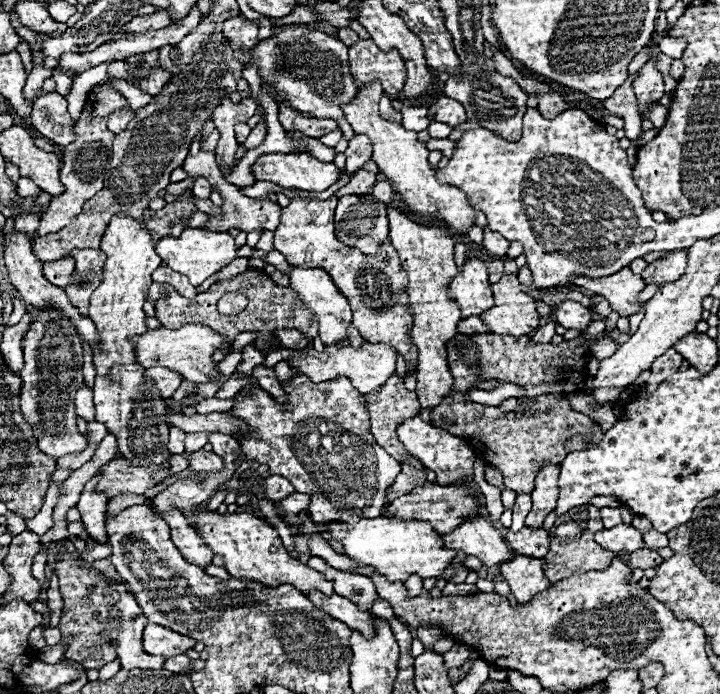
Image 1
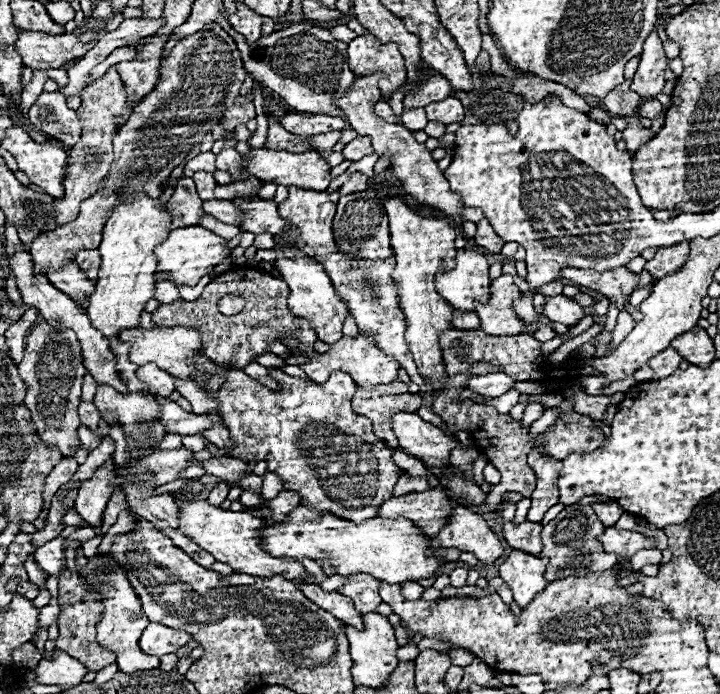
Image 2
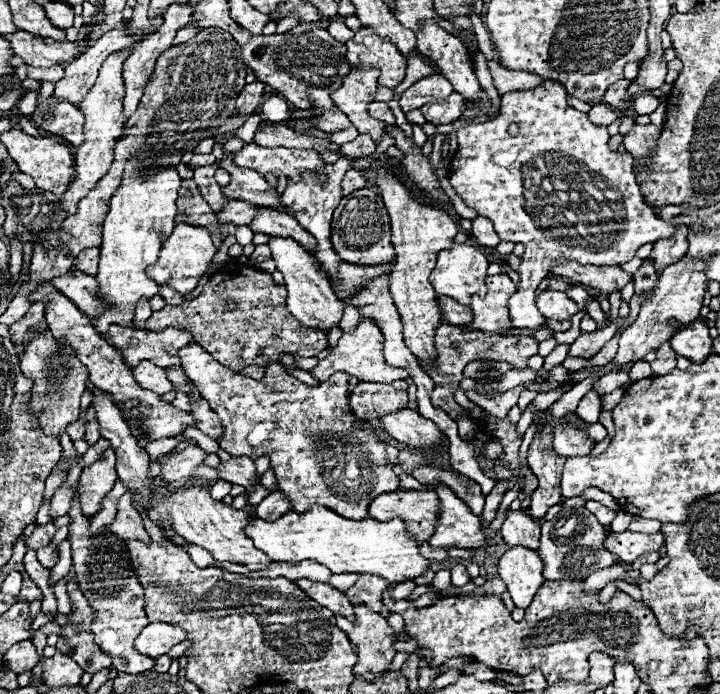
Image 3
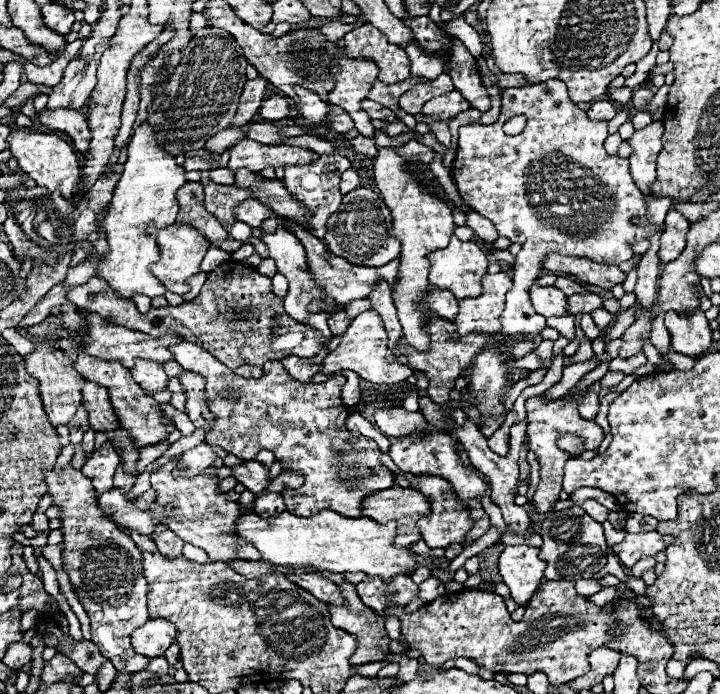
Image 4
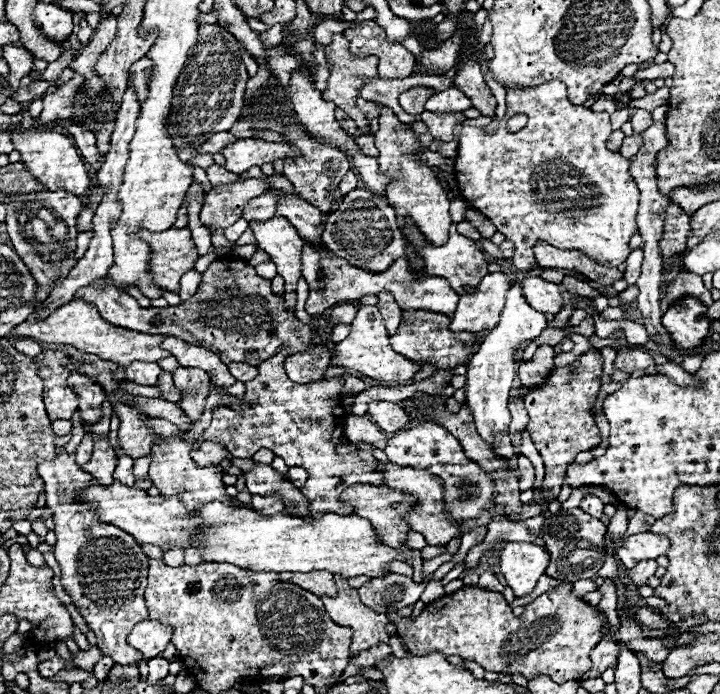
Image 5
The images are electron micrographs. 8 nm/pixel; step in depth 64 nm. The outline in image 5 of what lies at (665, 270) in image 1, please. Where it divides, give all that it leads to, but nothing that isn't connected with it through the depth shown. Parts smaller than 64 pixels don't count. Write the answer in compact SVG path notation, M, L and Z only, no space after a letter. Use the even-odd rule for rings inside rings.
M670 202L664 210L664 234L660 240L662 256L674 256L686 248L690 230L690 216L676 202Z

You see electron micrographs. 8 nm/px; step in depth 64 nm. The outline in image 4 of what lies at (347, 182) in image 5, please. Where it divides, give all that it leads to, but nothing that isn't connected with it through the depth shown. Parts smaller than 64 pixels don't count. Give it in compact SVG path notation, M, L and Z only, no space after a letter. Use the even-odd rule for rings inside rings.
M346 170L344 174L342 174L342 180L340 180L340 192L342 194L348 194L350 190L354 190L354 188L358 188L360 186L360 176L358 176L358 172L356 170Z

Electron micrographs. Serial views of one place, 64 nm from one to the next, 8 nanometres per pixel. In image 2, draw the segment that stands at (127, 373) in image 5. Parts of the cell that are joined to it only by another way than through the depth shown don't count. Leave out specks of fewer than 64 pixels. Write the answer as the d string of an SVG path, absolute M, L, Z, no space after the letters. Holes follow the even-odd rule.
M148 362L146 366L140 366L136 370L136 374L138 374L138 380L142 380L152 394L168 398L176 390L172 374L160 370L158 366L154 366L154 362Z

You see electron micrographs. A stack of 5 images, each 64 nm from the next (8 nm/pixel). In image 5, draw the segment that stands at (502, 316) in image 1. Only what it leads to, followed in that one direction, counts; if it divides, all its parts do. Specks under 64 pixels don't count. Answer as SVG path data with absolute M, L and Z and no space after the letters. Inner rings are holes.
M504 272L486 274L476 290L460 296L456 312L450 316L450 330L454 332L484 332L492 330L504 308L506 292L510 290L510 280Z

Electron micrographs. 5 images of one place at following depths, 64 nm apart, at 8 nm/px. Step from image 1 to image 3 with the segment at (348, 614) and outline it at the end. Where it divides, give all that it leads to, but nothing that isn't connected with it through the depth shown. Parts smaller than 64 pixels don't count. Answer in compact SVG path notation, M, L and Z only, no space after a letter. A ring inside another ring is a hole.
M300 578L300 580L296 580L296 584L310 598L314 598L324 608L330 608L334 614L342 614L342 616L348 616L348 618L354 616L352 602L346 598L346 594L340 592L340 590L330 588L326 582L314 582L314 580L308 580L308 578Z

